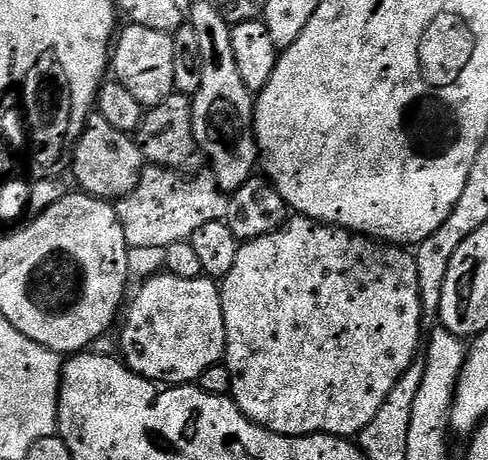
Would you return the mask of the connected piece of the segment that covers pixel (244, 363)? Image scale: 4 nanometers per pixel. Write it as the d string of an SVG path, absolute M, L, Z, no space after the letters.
M303 216L289 217L284 223L281 230L275 230L273 234L262 236L258 240L250 240L241 245L237 259L234 260L234 268L219 283L220 299L222 300L222 316L224 317L224 327L226 328L226 344L224 345L223 365L227 366L230 372L230 380L232 381L232 389L230 397L236 403L242 413L256 425L266 428L275 434L281 434L287 438L305 438L307 434L335 434L337 436L356 436L362 428L366 428L366 424L370 424L370 420L374 420L374 416L378 416L378 408L382 408L382 400L386 400L386 396L390 396L390 388L394 388L394 384L398 384L400 377L410 368L410 364L417 361L418 354L416 349L421 349L422 334L420 338L420 326L422 327L422 311L420 308L420 289L418 288L418 264L416 263L416 255L411 249L402 246L393 246L387 242L379 241L375 238L368 237L367 234L354 234L351 230L342 230L338 226L326 226L323 222L315 222L312 218Z

